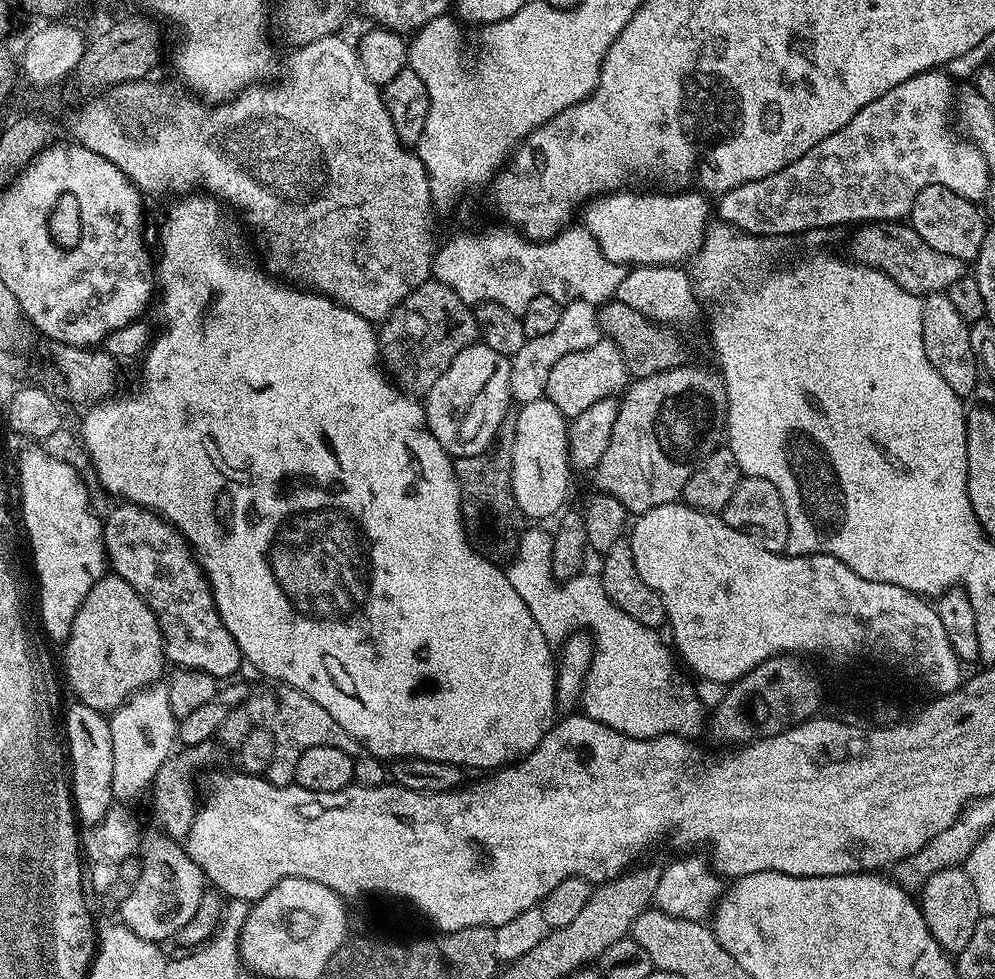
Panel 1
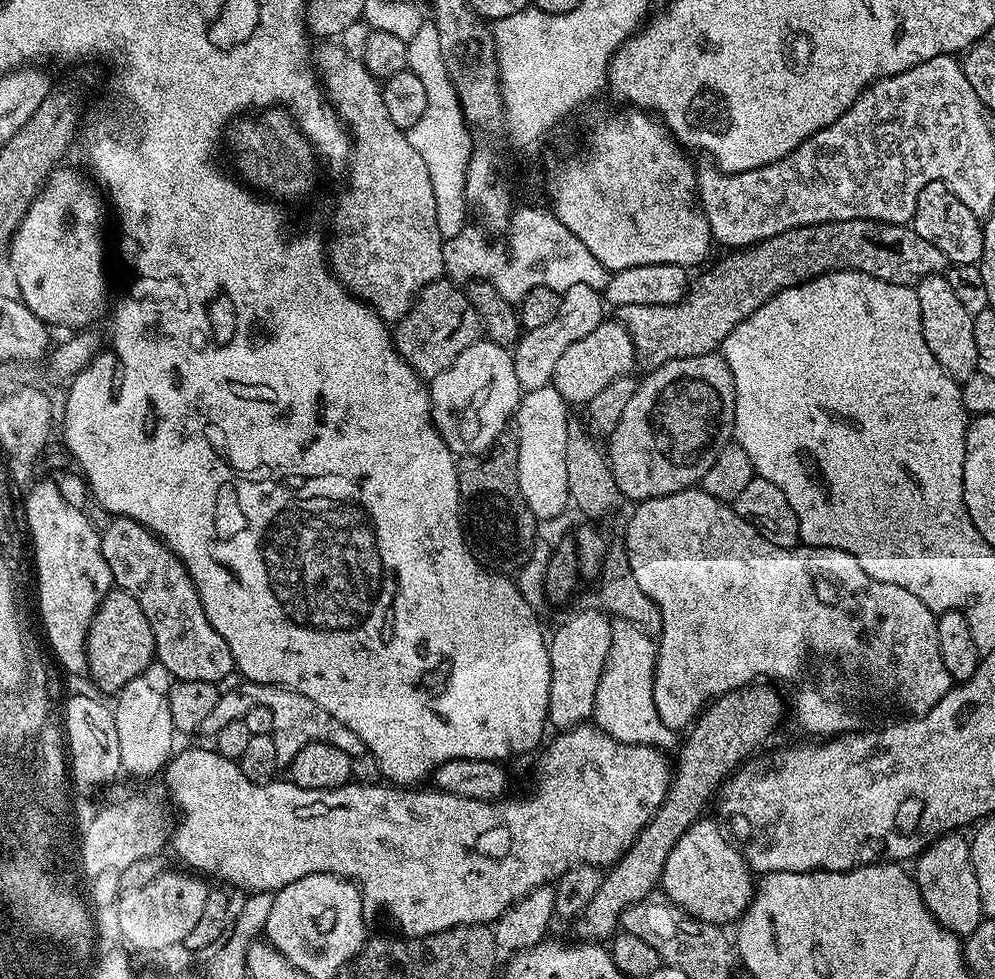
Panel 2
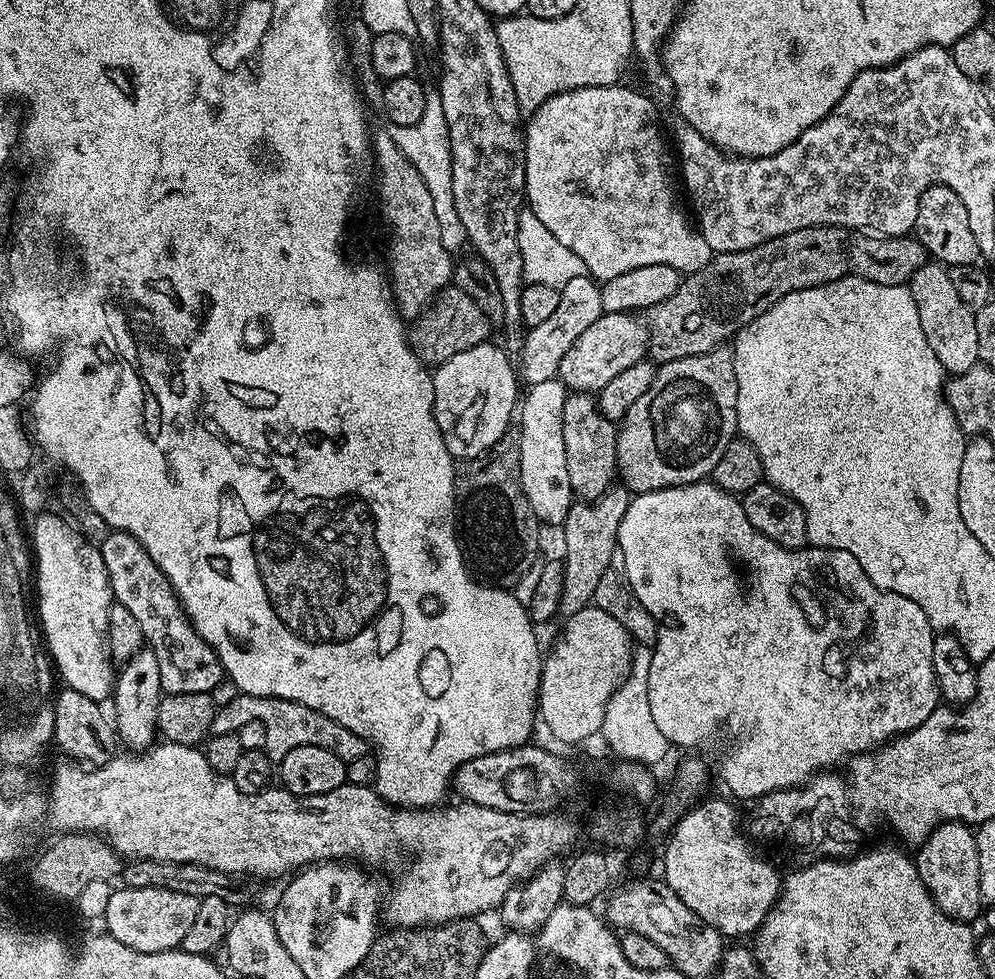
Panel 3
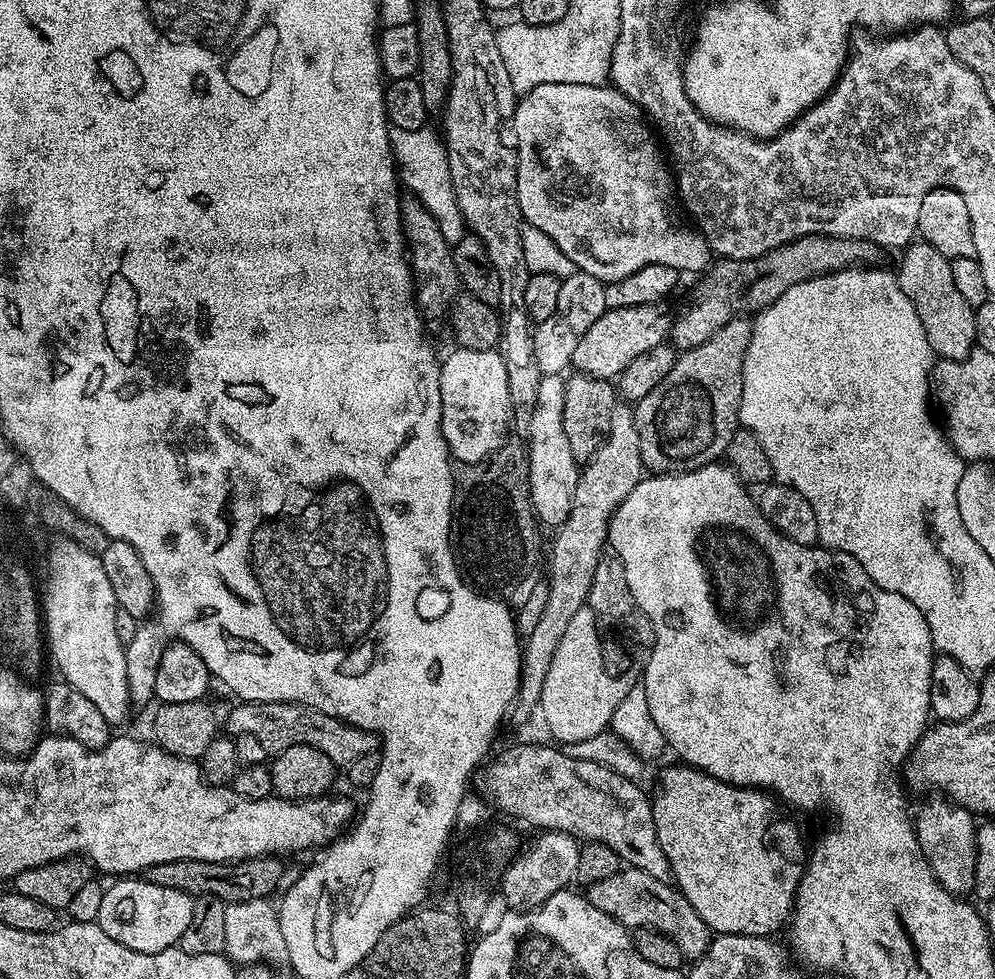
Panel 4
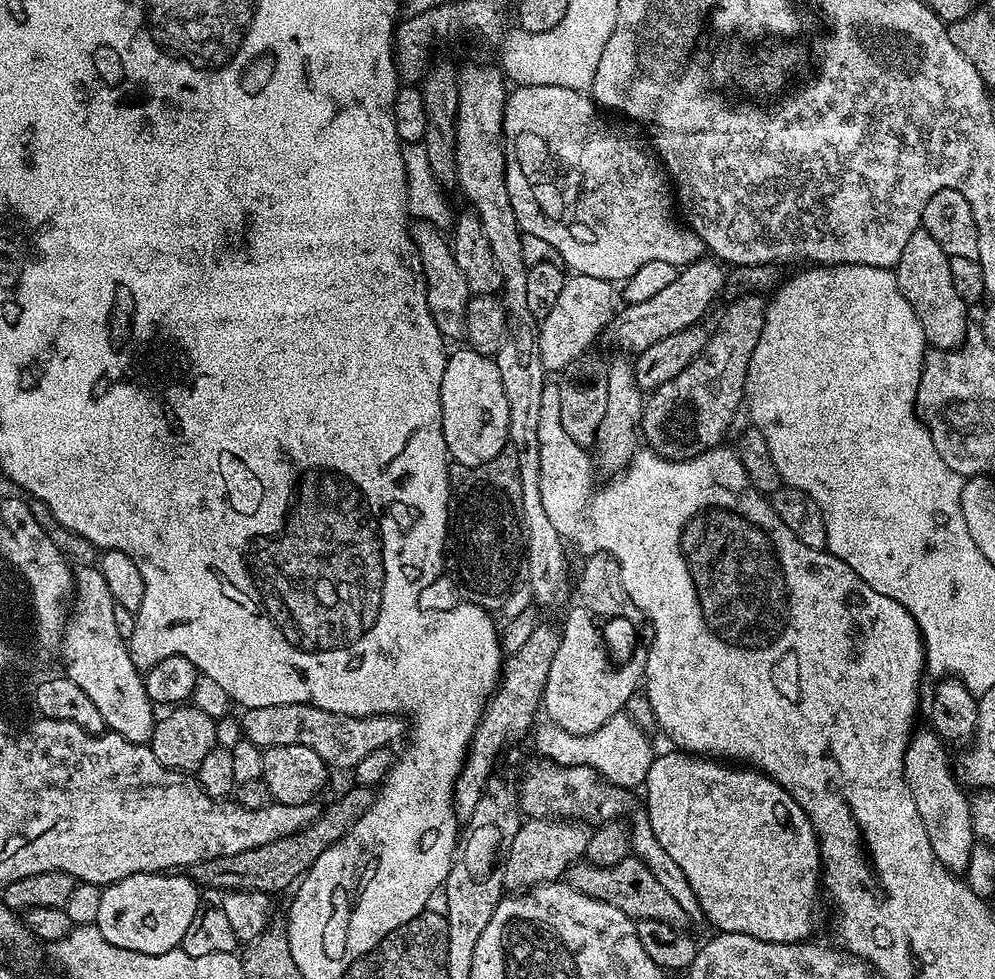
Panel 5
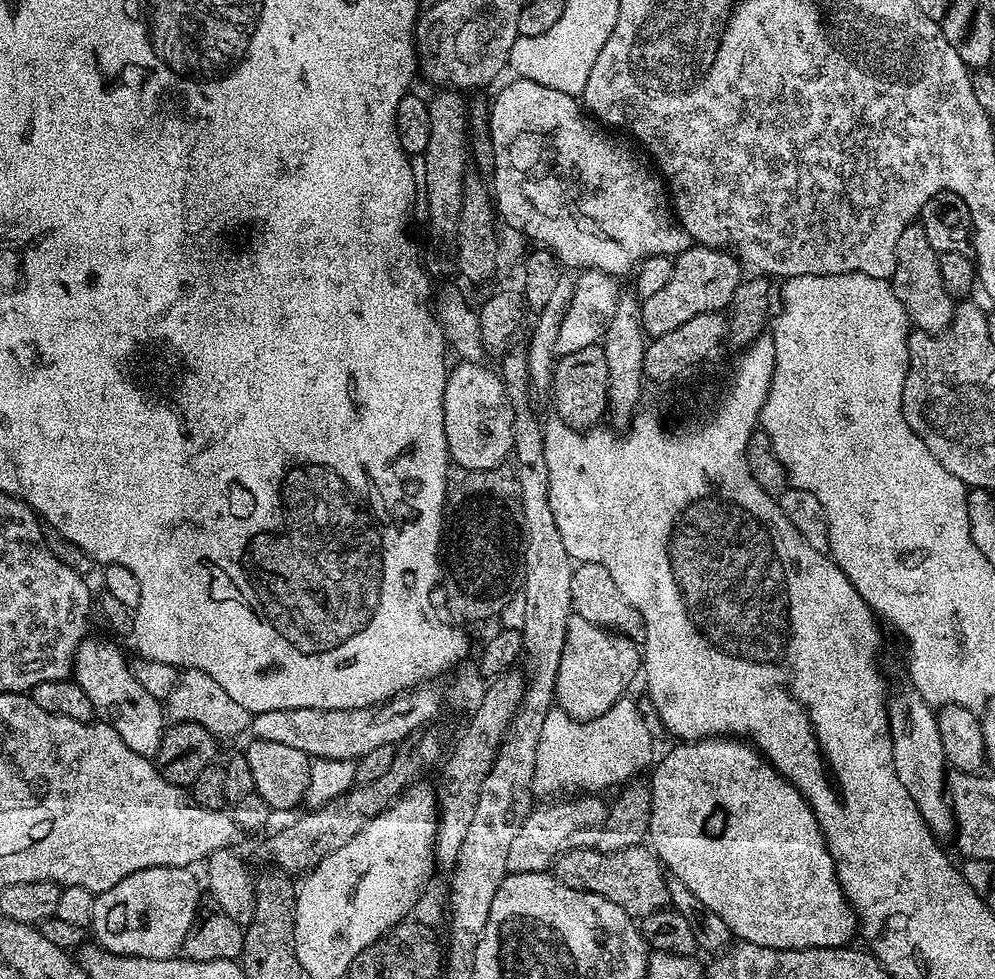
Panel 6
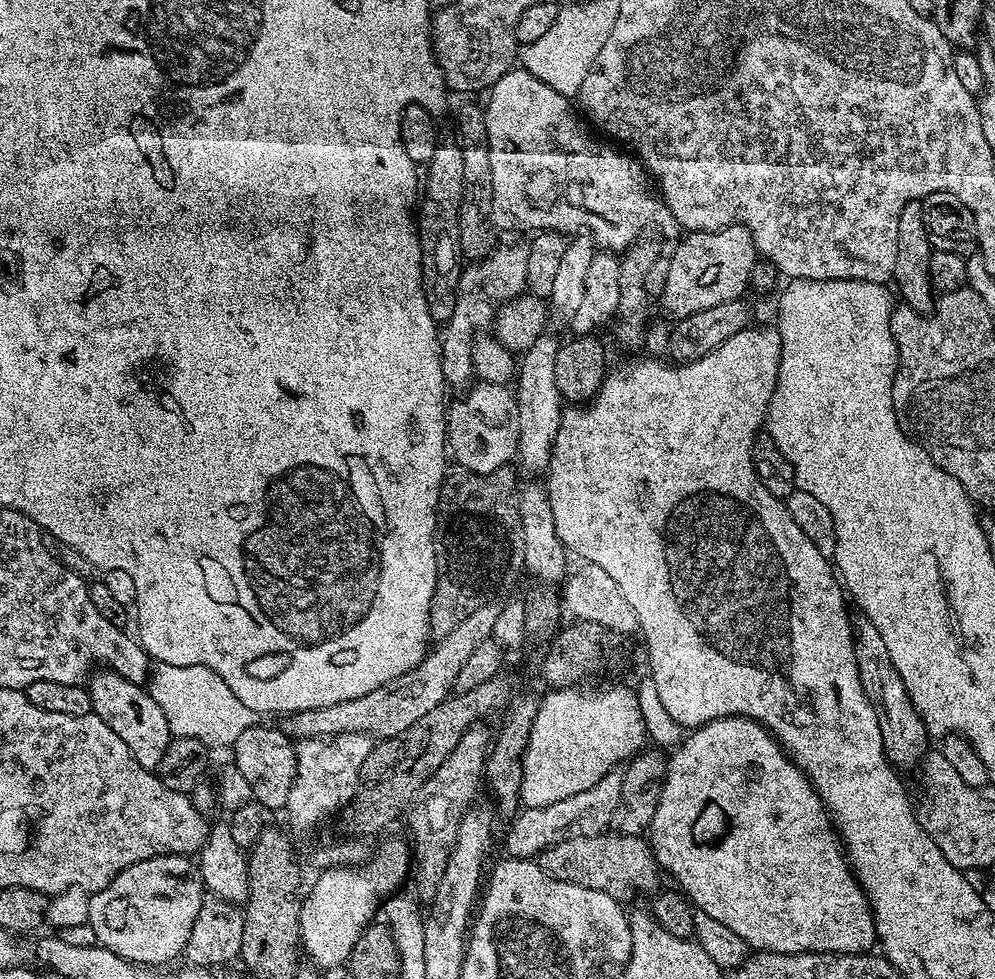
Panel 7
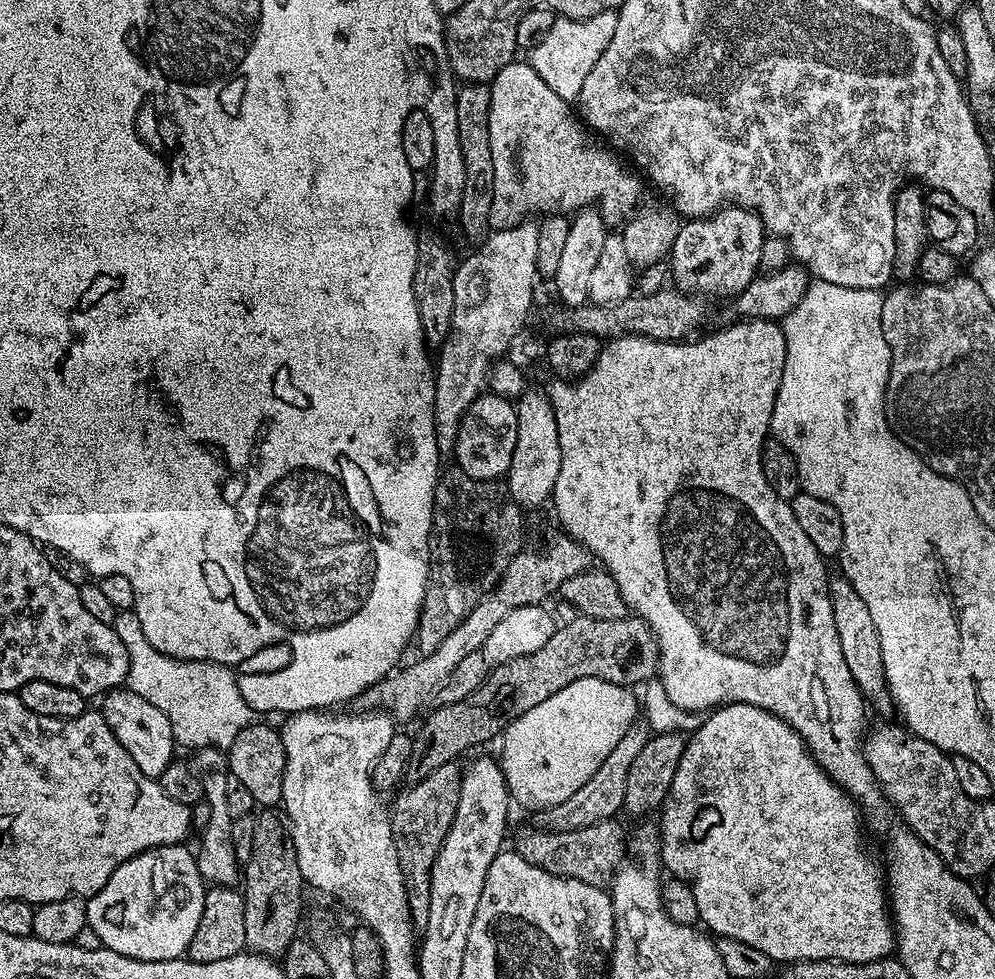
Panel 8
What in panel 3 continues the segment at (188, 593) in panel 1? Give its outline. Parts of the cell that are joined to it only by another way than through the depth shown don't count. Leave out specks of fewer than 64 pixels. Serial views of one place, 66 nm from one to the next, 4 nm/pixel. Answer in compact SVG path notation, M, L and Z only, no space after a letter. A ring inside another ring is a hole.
M112 530L109 537L98 547L102 562L106 562L113 601L134 614L138 626L142 626L145 641L150 642L159 691L161 688L161 693L169 696L215 693L216 687L226 680L222 662L184 613L184 607L180 605L180 599L176 597L172 584L166 574L162 574L154 558L129 532Z

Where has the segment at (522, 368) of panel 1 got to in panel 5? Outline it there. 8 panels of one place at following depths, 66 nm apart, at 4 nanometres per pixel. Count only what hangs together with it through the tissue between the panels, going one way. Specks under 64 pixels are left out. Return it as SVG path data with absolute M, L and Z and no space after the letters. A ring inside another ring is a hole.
M572 274L565 279L562 286L562 294L558 294L558 302L554 305L554 310L550 310L550 314L546 314L546 318L539 321L538 324L538 339L540 341L542 362L549 373L559 374L563 372L566 366L570 366L570 362L581 359L587 353L584 351L595 342L596 335L603 328L605 331L611 325L614 315L612 290L614 290L613 285L602 278Z

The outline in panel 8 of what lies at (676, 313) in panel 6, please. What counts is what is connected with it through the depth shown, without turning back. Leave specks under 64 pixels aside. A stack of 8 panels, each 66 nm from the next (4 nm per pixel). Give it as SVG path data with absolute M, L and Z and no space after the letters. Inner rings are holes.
M725 206L710 216L689 219L681 223L678 238L670 253L671 279L681 292L699 294L704 298L709 298L708 296L735 298L739 292L748 289L750 282L755 280L761 271L759 259L765 237L764 224L760 221L760 215L751 208Z

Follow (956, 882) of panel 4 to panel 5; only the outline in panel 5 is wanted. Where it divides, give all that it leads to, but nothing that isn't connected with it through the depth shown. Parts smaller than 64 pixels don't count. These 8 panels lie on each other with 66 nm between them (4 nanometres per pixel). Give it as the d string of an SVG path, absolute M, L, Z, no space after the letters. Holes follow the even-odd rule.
M913 731L904 755L904 777L910 786L914 806L918 806L918 814L926 825L930 847L934 849L934 854L938 854L938 862L954 873L964 874L971 860L973 845L977 843L972 829L972 805L969 793L954 775L953 765L952 768L948 765L948 754L944 748L945 741L935 732Z

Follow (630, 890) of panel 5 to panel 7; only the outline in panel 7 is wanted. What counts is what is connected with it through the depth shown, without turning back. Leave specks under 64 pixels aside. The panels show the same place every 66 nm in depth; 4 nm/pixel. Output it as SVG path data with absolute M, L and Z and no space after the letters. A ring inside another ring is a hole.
M609 831L599 836L570 838L541 852L538 863L548 876L562 882L586 886L590 890L602 890L621 902L627 901L631 888L649 894L655 893L658 888L656 856L652 853L651 843L644 836L622 836L618 832Z

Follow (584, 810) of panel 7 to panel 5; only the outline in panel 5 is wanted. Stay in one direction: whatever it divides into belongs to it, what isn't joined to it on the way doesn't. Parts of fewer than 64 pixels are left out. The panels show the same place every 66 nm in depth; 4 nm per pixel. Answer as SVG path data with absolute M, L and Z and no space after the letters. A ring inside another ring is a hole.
M563 818L525 819L518 834L514 834L514 842L510 842L510 850L504 863L505 889L509 893L519 894L529 888L537 888L539 884L559 881L584 856L589 835L589 829L580 822Z

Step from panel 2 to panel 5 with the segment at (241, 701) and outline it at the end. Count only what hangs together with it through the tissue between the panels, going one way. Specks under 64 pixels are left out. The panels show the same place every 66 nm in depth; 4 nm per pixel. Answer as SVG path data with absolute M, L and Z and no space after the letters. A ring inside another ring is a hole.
M279 704L278 706L262 706L261 708L249 708L243 713L240 720L240 728L243 739L254 742L261 750L274 746L310 746L318 758L322 758L329 769L344 768L350 770L366 758L373 750L387 748L395 745L395 740L405 735L406 724L399 716L347 716L346 714L334 714L330 710L322 710L317 704Z

